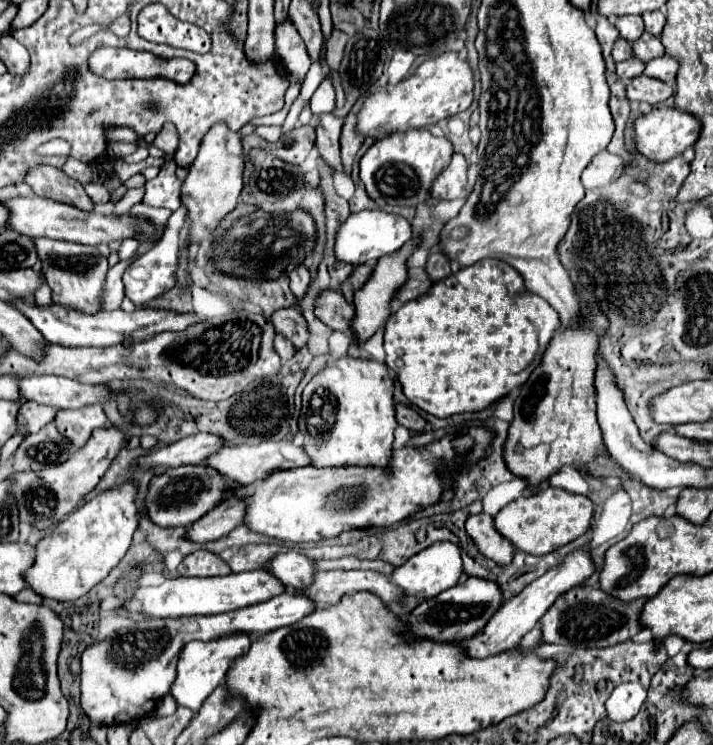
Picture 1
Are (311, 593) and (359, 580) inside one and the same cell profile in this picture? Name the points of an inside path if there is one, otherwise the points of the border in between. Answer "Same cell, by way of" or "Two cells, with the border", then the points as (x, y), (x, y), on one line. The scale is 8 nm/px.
Same cell, by way of (312, 592)

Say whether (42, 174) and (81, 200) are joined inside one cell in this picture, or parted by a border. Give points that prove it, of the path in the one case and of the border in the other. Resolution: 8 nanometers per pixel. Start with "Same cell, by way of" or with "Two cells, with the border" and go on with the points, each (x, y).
Same cell, by way of (59, 187)

